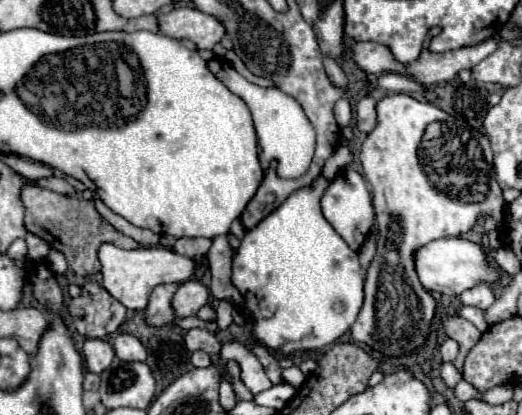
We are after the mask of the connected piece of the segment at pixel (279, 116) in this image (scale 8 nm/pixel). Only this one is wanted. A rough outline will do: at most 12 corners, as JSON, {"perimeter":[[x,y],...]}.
{"perimeter":[[228,61],[208,67],[248,105],[262,169],[303,175],[316,137],[280,89],[246,81]]}

